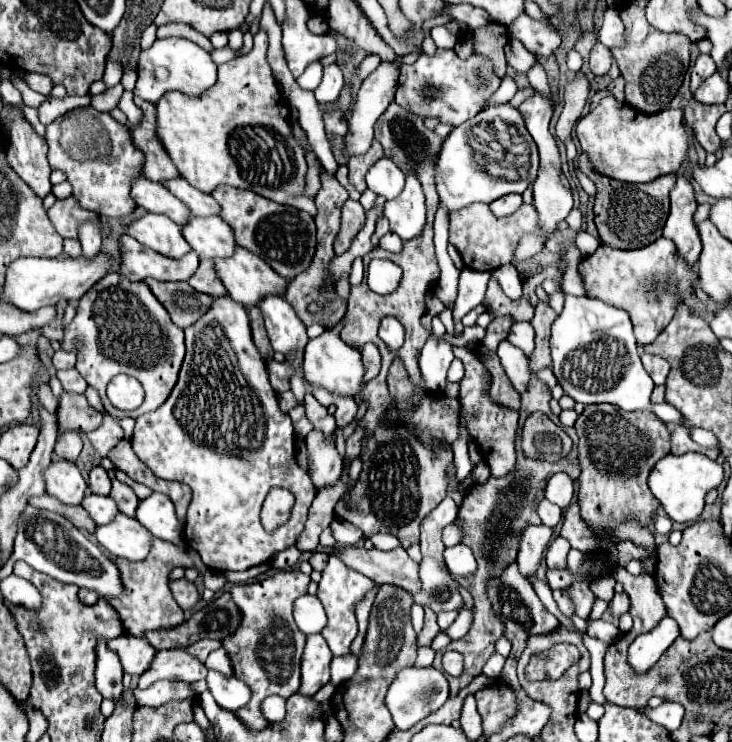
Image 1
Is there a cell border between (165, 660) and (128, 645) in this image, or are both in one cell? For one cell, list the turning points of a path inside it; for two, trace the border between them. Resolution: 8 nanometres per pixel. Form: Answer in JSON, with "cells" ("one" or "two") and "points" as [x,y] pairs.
{"cells":"two","points":[[135,680],[144,671],[147,671],[148,667],[151,667],[151,662],[157,650]]}

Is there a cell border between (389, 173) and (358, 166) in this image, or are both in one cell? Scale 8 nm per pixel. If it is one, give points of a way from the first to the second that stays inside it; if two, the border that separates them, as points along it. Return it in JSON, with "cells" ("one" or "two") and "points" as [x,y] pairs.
{"cells":"two","points":[[367,188],[365,180],[366,173],[370,170],[370,167],[372,167],[372,165],[376,163],[376,161],[383,159],[385,156]]}

